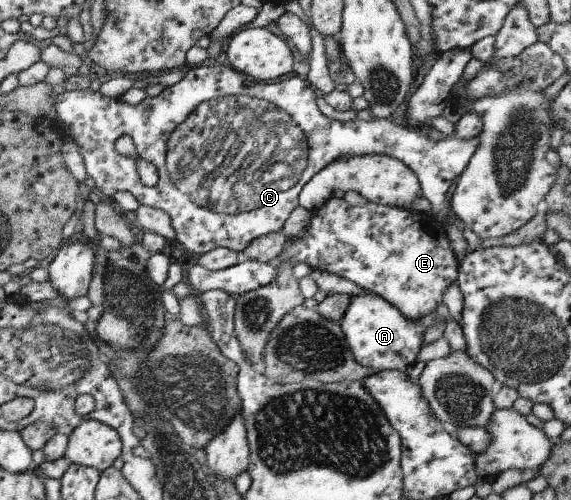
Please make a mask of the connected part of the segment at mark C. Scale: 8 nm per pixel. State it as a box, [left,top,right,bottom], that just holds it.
[54,65,478,255]

